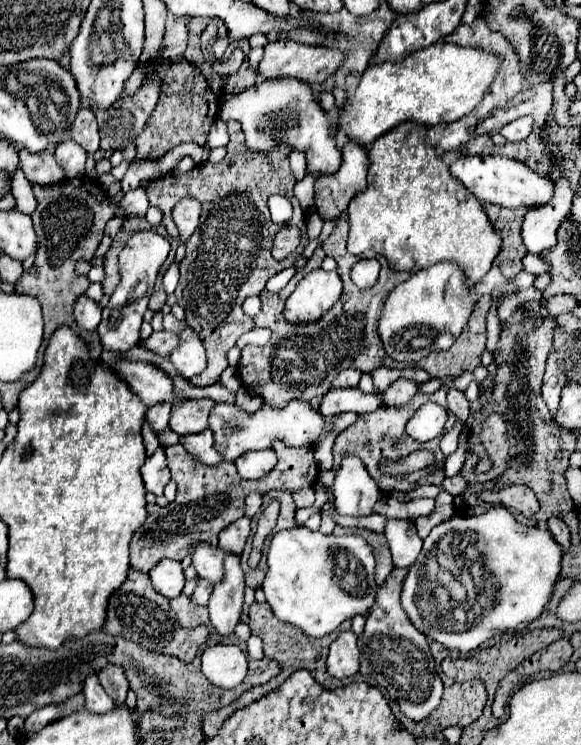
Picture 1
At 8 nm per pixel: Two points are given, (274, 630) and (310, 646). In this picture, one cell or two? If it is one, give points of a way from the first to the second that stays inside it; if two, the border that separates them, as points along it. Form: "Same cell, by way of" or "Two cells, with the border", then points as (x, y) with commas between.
Same cell, by way of (293, 634)

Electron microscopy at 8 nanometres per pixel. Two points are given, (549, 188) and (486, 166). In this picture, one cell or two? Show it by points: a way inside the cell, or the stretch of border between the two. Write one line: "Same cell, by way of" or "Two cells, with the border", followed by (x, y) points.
Same cell, by way of (497, 182)

